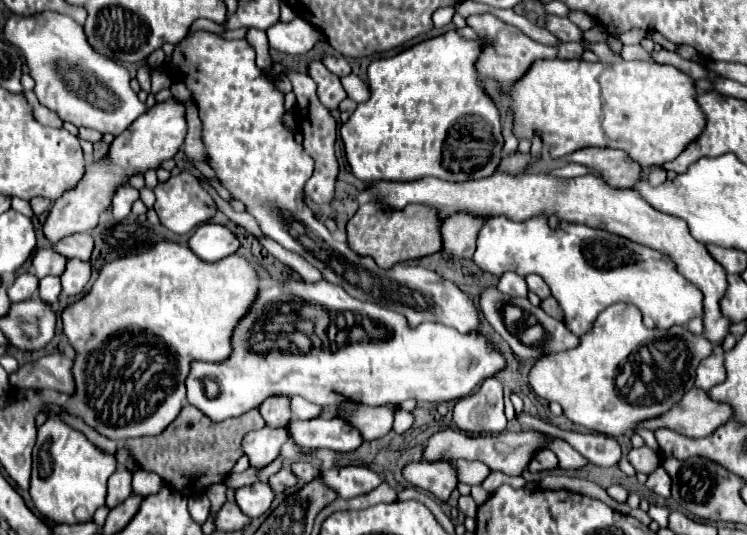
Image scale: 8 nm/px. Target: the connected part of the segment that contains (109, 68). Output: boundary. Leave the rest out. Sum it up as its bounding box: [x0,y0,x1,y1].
[2,12,146,136]

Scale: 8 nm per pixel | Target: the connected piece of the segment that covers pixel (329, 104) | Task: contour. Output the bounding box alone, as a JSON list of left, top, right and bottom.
[308,62,346,110]

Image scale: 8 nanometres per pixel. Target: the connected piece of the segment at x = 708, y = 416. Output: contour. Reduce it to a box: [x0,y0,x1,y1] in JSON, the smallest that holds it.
[636,388,730,438]

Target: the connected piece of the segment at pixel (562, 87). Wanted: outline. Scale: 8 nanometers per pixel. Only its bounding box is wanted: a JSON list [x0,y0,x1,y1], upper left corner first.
[482,60,704,168]

